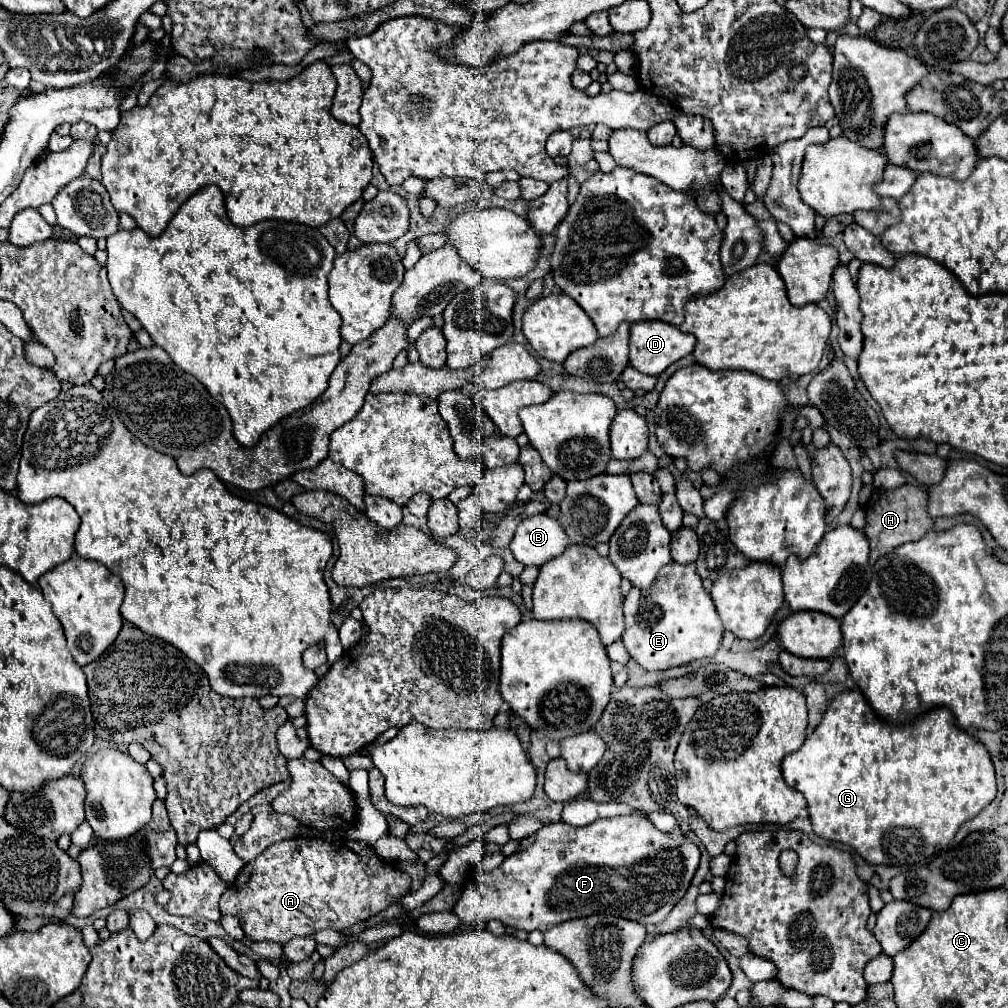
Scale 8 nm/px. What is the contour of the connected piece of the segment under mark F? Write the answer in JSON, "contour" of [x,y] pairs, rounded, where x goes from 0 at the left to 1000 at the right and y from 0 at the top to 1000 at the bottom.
{"contour":[[[628,807],[628,809],[616,809],[616,811],[606,811],[606,813],[594,813],[582,820],[568,820],[568,818],[563,818],[559,814],[555,816],[545,816],[545,818],[539,818],[533,826],[517,832],[515,836],[515,842],[501,850],[501,854],[489,862],[489,864],[477,864],[457,886],[457,890],[453,892],[451,900],[449,900],[449,906],[457,912],[457,916],[465,918],[465,916],[483,916],[487,912],[493,912],[497,914],[499,918],[507,918],[511,922],[521,922],[521,924],[529,924],[529,922],[535,922],[535,924],[543,924],[547,918],[553,918],[557,914],[563,914],[563,912],[570,912],[570,910],[580,910],[580,908],[590,908],[590,906],[606,906],[606,908],[614,908],[618,912],[626,912],[626,914],[634,914],[638,918],[652,918],[656,916],[664,904],[670,900],[670,896],[680,888],[691,860],[693,860],[693,840],[689,836],[686,836],[676,824],[666,824],[666,826],[658,826],[654,822],[650,822],[650,818],[642,813],[642,811],[634,811],[634,807]]]}

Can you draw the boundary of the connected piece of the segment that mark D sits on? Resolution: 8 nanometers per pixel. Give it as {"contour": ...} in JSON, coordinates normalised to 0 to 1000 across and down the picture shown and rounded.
{"contour":[[[634,318],[626,322],[626,334],[624,334],[624,360],[640,370],[640,372],[648,372],[652,374],[654,370],[658,370],[666,360],[674,358],[676,354],[684,352],[689,344],[689,334],[684,330],[674,328],[668,322],[662,322],[660,318]]]}

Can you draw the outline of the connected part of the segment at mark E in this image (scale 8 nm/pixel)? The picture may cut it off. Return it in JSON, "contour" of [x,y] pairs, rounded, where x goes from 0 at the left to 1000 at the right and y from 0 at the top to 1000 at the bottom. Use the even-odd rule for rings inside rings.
{"contour":[[[664,559],[654,566],[652,574],[640,586],[640,590],[638,584],[626,582],[618,598],[618,608],[618,640],[626,654],[630,654],[642,666],[682,660],[689,654],[709,650],[719,626],[705,590],[695,582],[695,572],[689,566],[689,559]]]}

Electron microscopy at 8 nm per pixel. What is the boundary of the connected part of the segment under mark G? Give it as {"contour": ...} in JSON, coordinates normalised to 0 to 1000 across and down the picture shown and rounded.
{"contour":[[[851,684],[836,686],[822,697],[816,715],[793,745],[779,749],[775,763],[779,777],[799,789],[807,824],[816,832],[846,840],[866,858],[906,858],[920,852],[930,840],[945,834],[949,822],[971,809],[989,787],[981,745],[949,721],[939,701],[926,701],[900,717],[882,717],[864,707]]]}

